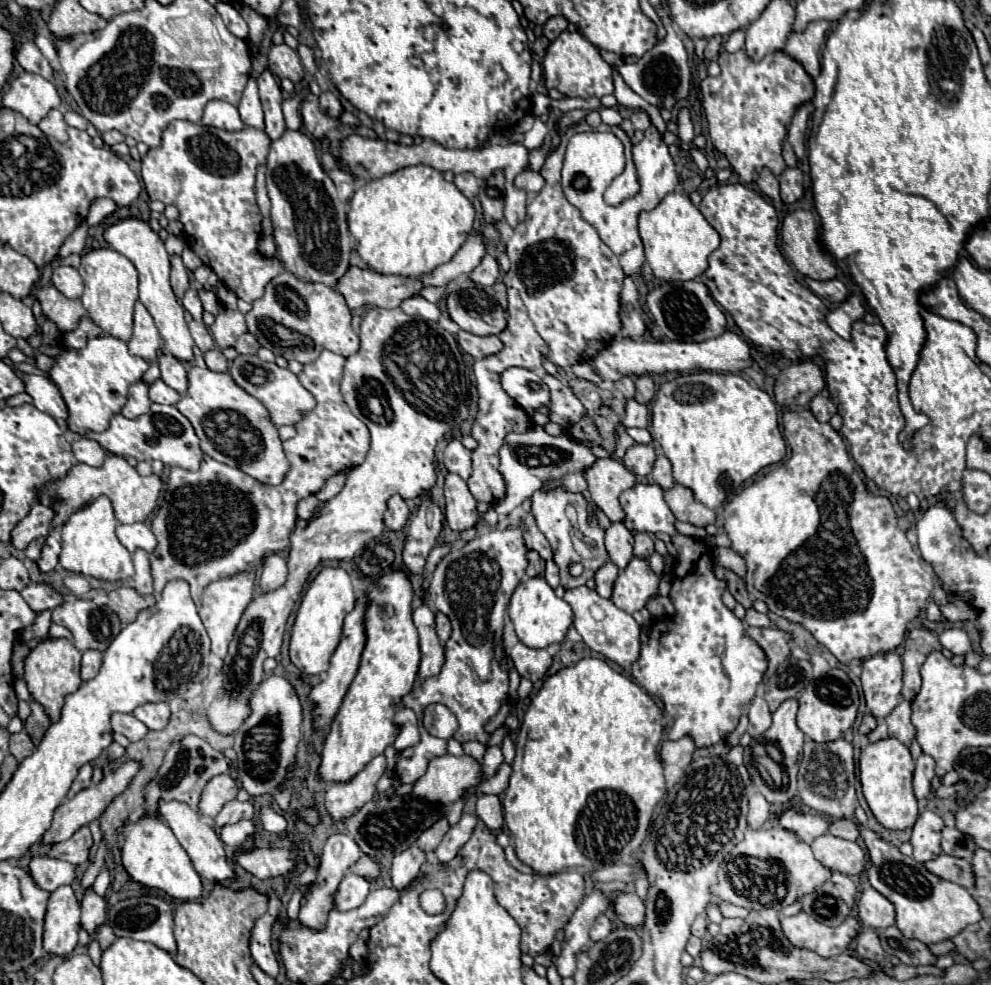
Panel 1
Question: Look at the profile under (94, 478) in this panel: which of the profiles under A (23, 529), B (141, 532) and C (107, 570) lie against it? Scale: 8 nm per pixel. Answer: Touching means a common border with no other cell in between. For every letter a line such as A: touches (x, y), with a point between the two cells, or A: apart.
A: touches (49, 508)
B: touches (134, 522)
C: touches (87, 505)

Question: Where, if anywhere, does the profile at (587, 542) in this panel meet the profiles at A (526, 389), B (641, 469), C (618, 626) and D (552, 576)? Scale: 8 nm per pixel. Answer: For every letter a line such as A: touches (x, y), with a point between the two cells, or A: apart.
A: apart
B: apart
C: touches (575, 587)
D: touches (558, 570)

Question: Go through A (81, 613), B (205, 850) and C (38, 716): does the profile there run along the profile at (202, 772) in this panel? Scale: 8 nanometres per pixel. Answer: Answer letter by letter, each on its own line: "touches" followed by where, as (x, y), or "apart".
A: apart
B: touches (172, 800)
C: apart

